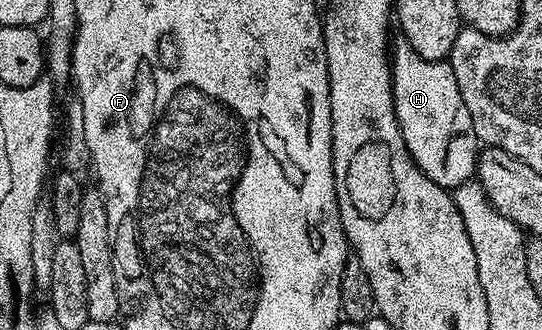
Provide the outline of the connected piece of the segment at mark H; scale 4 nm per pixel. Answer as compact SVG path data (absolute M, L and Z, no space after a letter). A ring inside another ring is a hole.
M406 42L397 43L397 47L395 44L391 48L390 62L394 113L402 141L418 169L426 173L430 181L440 187L455 189L476 174L478 140L466 101L462 101L462 93L458 93L454 69L445 60L426 61L418 57Z

